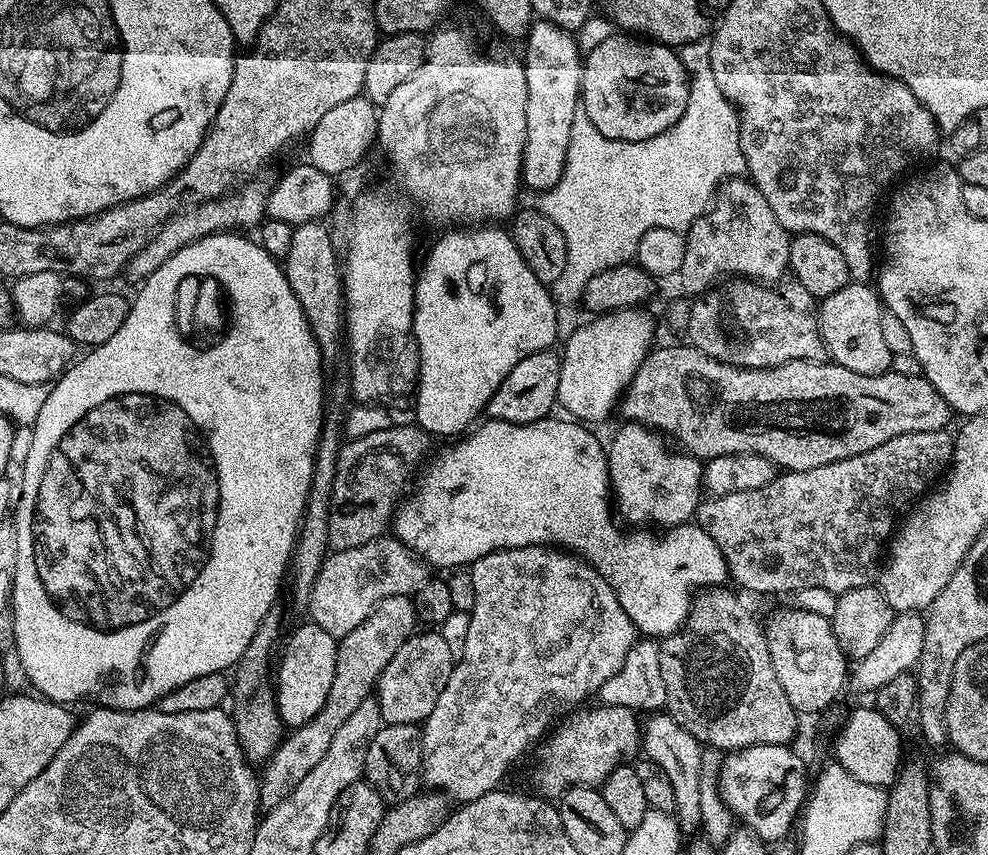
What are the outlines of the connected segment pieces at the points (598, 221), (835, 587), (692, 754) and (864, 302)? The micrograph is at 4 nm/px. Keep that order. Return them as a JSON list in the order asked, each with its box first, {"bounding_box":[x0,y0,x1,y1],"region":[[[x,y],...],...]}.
[{"bounding_box":[538,38,746,338],"region":[[[703,38],[695,40],[693,44],[683,45],[679,49],[680,61],[683,62],[684,68],[690,77],[688,81],[688,105],[682,114],[682,118],[678,122],[674,122],[674,126],[662,130],[662,134],[658,134],[649,140],[611,140],[602,134],[598,134],[598,126],[594,126],[594,122],[590,122],[590,118],[583,110],[577,111],[576,116],[572,119],[570,146],[566,156],[566,166],[562,170],[562,178],[558,178],[556,185],[553,188],[547,189],[541,195],[544,197],[538,201],[540,211],[546,214],[546,218],[550,218],[550,222],[554,222],[554,226],[558,226],[558,230],[562,230],[562,238],[566,238],[566,254],[568,255],[566,270],[562,270],[562,275],[559,276],[558,282],[550,285],[552,301],[556,303],[557,337],[567,338],[576,333],[576,329],[582,320],[580,312],[582,313],[582,301],[584,291],[586,290],[586,282],[590,282],[590,278],[594,278],[602,270],[610,270],[610,266],[629,263],[636,255],[636,247],[640,245],[640,239],[650,230],[665,228],[675,232],[684,232],[698,217],[708,211],[712,201],[716,198],[716,192],[725,180],[740,178],[745,175],[746,158],[742,154],[742,146],[740,145],[740,113],[718,90],[718,82],[714,82],[714,70],[710,70],[710,50],[708,45],[709,41]]]},{"bounding_box":[694,430,954,594],"region":[[[948,430],[902,434],[898,438],[890,438],[890,442],[882,442],[882,446],[874,446],[874,450],[866,450],[866,454],[854,454],[854,458],[830,462],[826,466],[814,466],[814,470],[781,471],[770,483],[758,490],[742,490],[738,494],[726,494],[725,496],[709,495],[707,498],[701,499],[694,520],[702,530],[706,530],[706,534],[710,534],[710,538],[714,538],[718,550],[722,550],[722,558],[728,567],[731,583],[733,585],[741,584],[748,592],[789,592],[789,594],[795,594],[807,588],[818,587],[821,590],[839,594],[855,588],[867,588],[877,579],[878,565],[882,560],[880,551],[883,548],[885,551],[886,545],[901,519],[900,511],[904,507],[907,509],[909,506],[915,505],[941,479],[942,473],[951,465],[953,447],[954,436]]]},{"bounding_box":[642,710,705,833],"region":[[[660,710],[657,716],[645,719],[642,724],[642,752],[652,760],[670,778],[670,786],[674,786],[674,813],[681,833],[696,832],[704,820],[704,752],[705,745],[700,743],[690,730],[678,726],[667,711]]]},{"bounding_box":[818,282,893,376],"region":[[[849,282],[838,294],[823,297],[818,304],[818,323],[831,363],[867,376],[881,376],[891,369],[893,355],[882,335],[880,294],[871,283]]]}]

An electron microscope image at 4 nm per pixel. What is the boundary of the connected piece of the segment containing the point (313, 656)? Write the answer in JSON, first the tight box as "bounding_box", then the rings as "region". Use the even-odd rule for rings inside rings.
{"bounding_box":[274,622,337,730],"region":[[[305,622],[300,624],[292,632],[288,641],[282,644],[282,651],[278,656],[280,669],[275,669],[274,676],[280,679],[280,692],[276,696],[276,709],[280,715],[280,721],[285,729],[291,730],[310,722],[322,706],[326,706],[326,694],[330,690],[334,679],[334,662],[336,661],[337,637],[326,634],[322,626]],[[284,648],[284,653],[283,652]],[[281,655],[281,656],[280,656]]]}

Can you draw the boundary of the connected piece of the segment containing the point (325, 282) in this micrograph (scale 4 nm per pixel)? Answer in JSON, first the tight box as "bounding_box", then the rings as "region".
{"bounding_box":[282,220,346,362],"region":[[[320,220],[295,225],[290,238],[290,254],[284,256],[282,267],[286,282],[290,282],[290,290],[294,290],[294,298],[298,298],[298,306],[302,306],[306,314],[306,322],[318,342],[321,356],[332,362],[339,352],[341,355],[346,329],[342,264],[338,259],[337,245],[332,242],[329,225]]]}

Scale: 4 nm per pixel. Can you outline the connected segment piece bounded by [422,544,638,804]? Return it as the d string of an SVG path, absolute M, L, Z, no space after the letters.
M542 544L522 546L521 548L498 548L475 560L470 565L470 571L474 578L474 610L468 618L466 646L462 646L458 659L453 663L450 682L446 682L446 687L442 689L438 702L434 702L434 710L430 710L430 714L422 721L423 783L429 789L442 792L460 804L468 804L474 798L482 798L482 794L497 791L503 785L500 783L503 782L504 775L511 770L512 763L527 750L528 744L536 739L539 741L553 727L552 722L556 716L562 715L567 708L582 703L587 696L595 697L602 685L610 678L614 678L614 674L618 674L618 670L622 670L626 656L638 643L638 633L634 622L630 622L630 614L626 614L626 610L622 610L622 606L618 602L614 590L606 582L606 578L602 578L602 574L598 574L598 570L591 568L585 560L581 560L571 551Z

